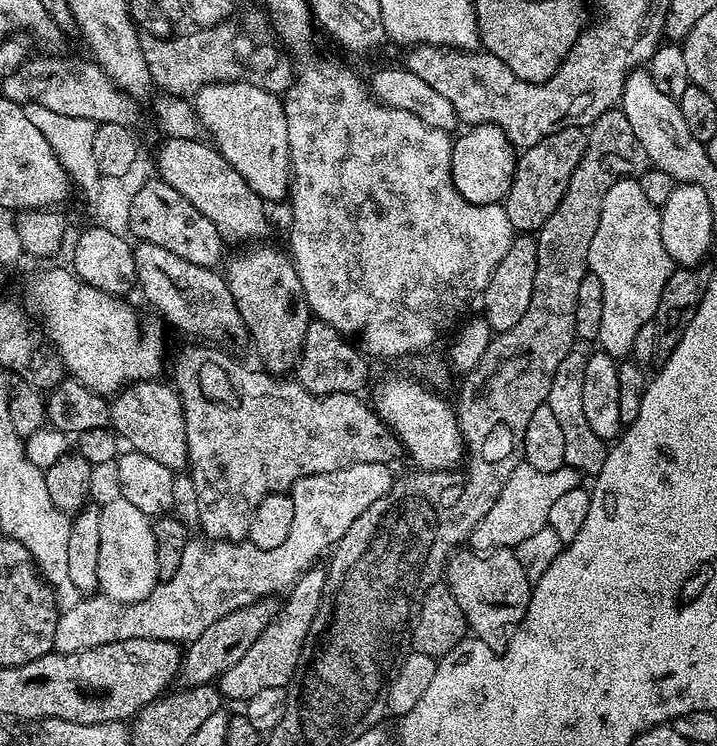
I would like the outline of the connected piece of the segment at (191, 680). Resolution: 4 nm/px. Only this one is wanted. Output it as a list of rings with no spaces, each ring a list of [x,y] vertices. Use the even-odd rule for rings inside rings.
[[[265,598],[218,618],[218,622],[210,622],[210,626],[206,626],[206,630],[202,630],[202,634],[198,634],[183,649],[179,679],[184,679],[183,683],[188,686],[219,681],[224,672],[230,670],[230,666],[234,666],[234,662],[242,662],[242,654],[246,654],[246,650],[250,650],[250,646],[258,642],[262,630],[270,626],[277,611],[277,601]]]

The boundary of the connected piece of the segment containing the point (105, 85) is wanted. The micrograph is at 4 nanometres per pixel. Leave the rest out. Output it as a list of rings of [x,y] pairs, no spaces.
[[[36,56],[28,58],[24,64],[19,65],[13,73],[2,83],[2,94],[10,98],[10,102],[19,104],[37,104],[46,106],[46,110],[54,110],[54,114],[66,114],[70,118],[86,118],[96,124],[127,124],[135,125],[140,112],[136,109],[137,101],[116,87],[116,83],[103,72],[94,62],[88,64],[75,64],[72,60],[63,60],[60,56]]]

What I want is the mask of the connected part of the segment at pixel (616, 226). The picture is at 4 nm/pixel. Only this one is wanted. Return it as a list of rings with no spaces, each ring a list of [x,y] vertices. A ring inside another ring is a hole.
[[[639,179],[619,180],[610,186],[602,202],[602,214],[598,218],[598,230],[594,230],[594,238],[596,240],[590,242],[588,270],[596,275],[598,282],[602,282],[602,326],[598,344],[607,356],[624,358],[631,353],[638,330],[655,321],[662,286],[666,286],[674,270],[670,254],[666,254],[666,246],[662,246],[660,210],[643,196]]]

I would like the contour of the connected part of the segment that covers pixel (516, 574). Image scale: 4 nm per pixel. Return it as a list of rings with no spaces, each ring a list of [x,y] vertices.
[[[498,548],[487,554],[475,550],[457,550],[448,558],[446,583],[454,594],[466,618],[471,635],[493,646],[503,646],[516,632],[526,610],[534,587],[526,576],[511,548]]]

